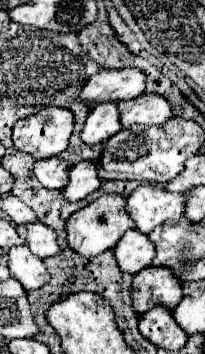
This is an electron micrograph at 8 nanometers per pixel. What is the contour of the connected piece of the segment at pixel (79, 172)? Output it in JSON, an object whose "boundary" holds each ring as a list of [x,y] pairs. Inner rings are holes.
{"boundary":[[[80,161],[70,167],[70,181],[64,187],[66,201],[80,201],[86,199],[92,191],[102,185],[98,177],[96,161]]]}

